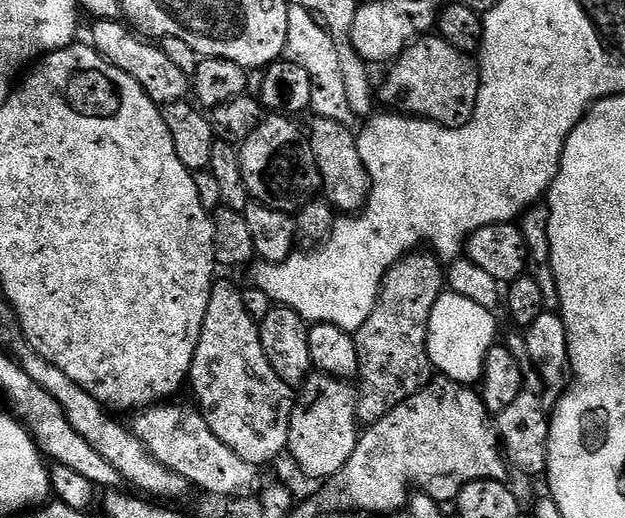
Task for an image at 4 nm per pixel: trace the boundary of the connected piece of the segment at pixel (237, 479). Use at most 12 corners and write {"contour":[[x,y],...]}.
{"contour":[[180,400],[134,415],[165,468],[211,494],[250,491],[257,467]]}

